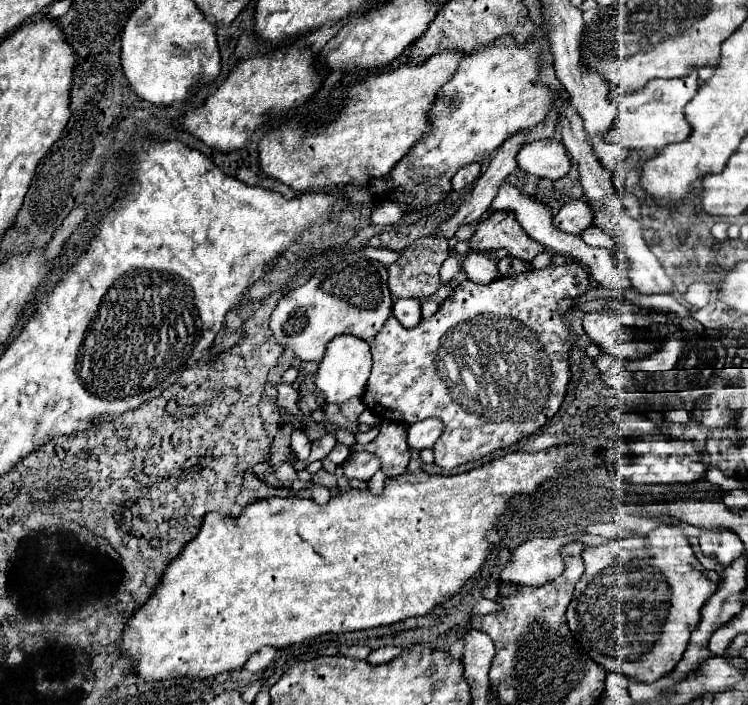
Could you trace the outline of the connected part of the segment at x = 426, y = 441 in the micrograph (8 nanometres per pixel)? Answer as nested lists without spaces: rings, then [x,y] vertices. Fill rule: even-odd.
[[[440,419],[418,421],[414,425],[408,425],[408,445],[412,449],[420,449],[420,451],[434,447],[440,433],[442,433],[442,421]]]

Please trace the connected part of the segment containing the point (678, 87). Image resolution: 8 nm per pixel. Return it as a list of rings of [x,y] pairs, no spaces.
[[[690,71],[678,79],[652,79],[638,91],[622,93],[614,99],[618,105],[618,119],[614,129],[608,133],[608,141],[620,143],[628,149],[662,149],[668,143],[680,143],[690,135],[690,125],[684,117],[686,103],[696,95],[698,75]]]

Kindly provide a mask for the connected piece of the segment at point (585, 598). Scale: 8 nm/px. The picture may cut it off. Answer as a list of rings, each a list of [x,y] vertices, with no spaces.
[[[660,525],[642,537],[588,547],[582,553],[582,559],[586,571],[576,583],[574,597],[566,611],[570,631],[580,641],[580,645],[588,649],[588,655],[606,671],[618,671],[642,683],[654,683],[660,677],[672,673],[686,651],[690,633],[700,623],[700,609],[718,587],[720,575],[702,567],[678,525]]]

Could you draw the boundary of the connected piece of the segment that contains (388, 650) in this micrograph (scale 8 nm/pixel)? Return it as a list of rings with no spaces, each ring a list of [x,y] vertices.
[[[378,647],[378,649],[374,649],[366,659],[368,659],[370,663],[374,663],[374,665],[380,665],[380,663],[388,663],[388,661],[396,659],[400,653],[402,653],[400,647]]]

